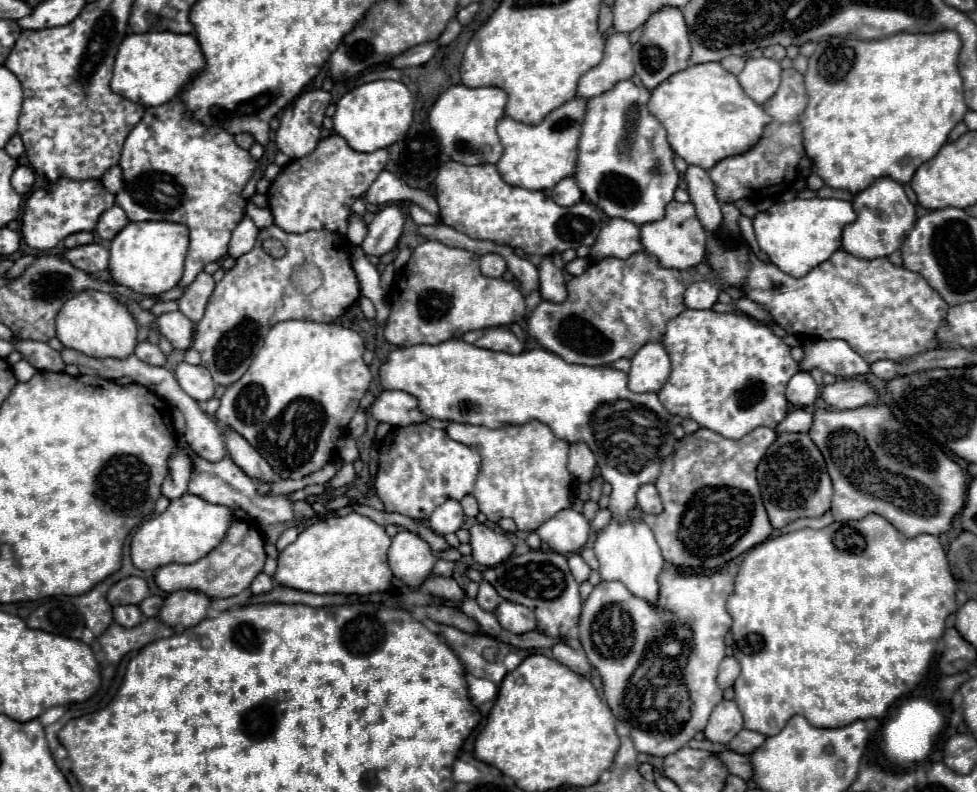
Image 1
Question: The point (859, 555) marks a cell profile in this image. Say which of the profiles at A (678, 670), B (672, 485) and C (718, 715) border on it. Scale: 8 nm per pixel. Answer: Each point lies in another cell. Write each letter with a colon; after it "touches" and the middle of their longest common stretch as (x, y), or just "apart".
A: touches (725, 606)
B: touches (757, 544)
C: touches (739, 711)

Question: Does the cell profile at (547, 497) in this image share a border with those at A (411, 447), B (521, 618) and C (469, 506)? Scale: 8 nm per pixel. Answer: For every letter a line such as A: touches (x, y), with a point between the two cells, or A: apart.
A: touches (469, 447)
B: apart
C: touches (476, 500)

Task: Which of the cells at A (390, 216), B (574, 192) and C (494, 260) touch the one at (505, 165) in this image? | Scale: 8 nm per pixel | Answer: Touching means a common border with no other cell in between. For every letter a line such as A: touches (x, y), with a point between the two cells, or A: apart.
A: apart
B: touches (558, 181)
C: apart

